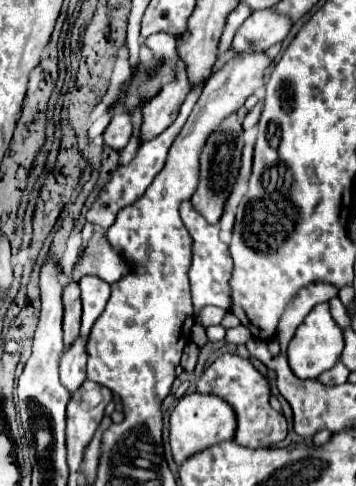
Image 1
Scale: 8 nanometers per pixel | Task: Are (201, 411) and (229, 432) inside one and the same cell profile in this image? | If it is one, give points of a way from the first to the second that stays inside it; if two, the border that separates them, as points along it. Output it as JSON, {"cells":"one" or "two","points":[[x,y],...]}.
{"cells":"one","points":[[216,405]]}

